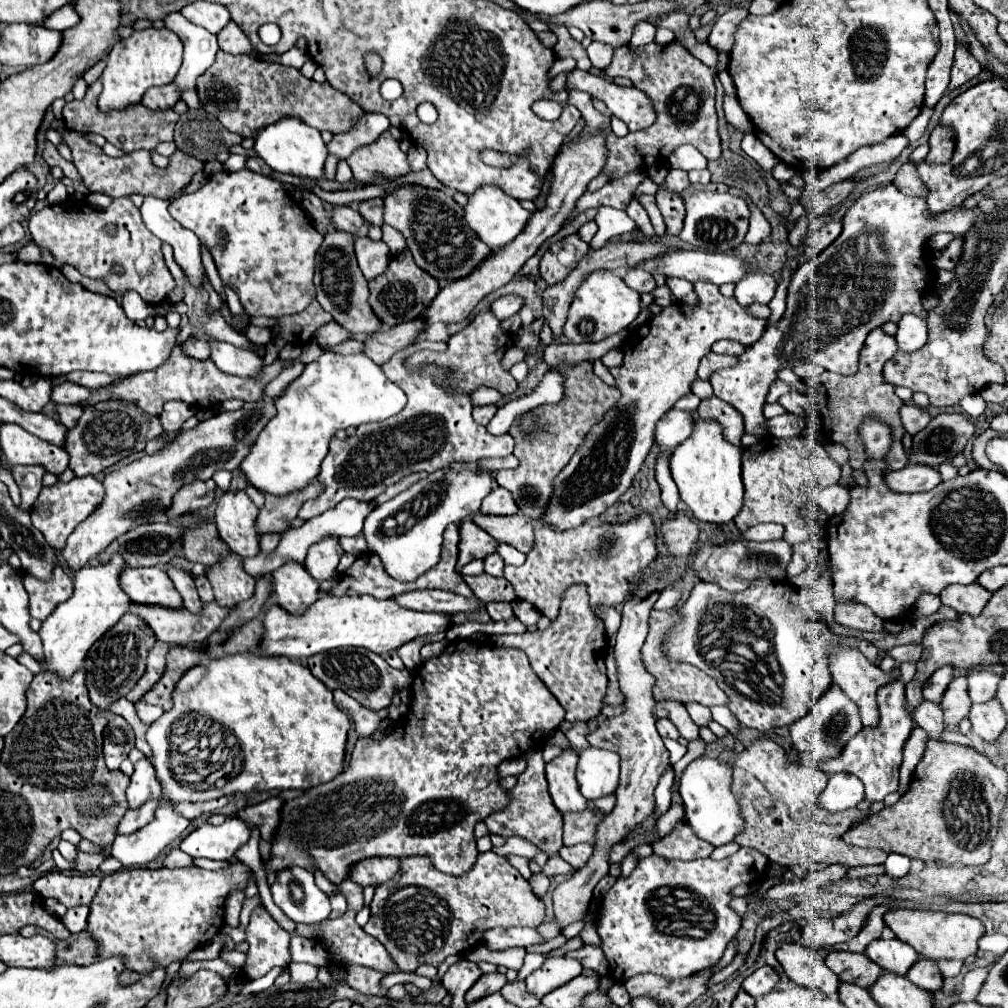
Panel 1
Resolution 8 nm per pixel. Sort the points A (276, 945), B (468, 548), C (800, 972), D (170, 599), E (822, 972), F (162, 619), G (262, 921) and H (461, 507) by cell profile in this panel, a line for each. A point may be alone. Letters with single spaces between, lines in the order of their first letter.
A G
B
C E
D
F
H

